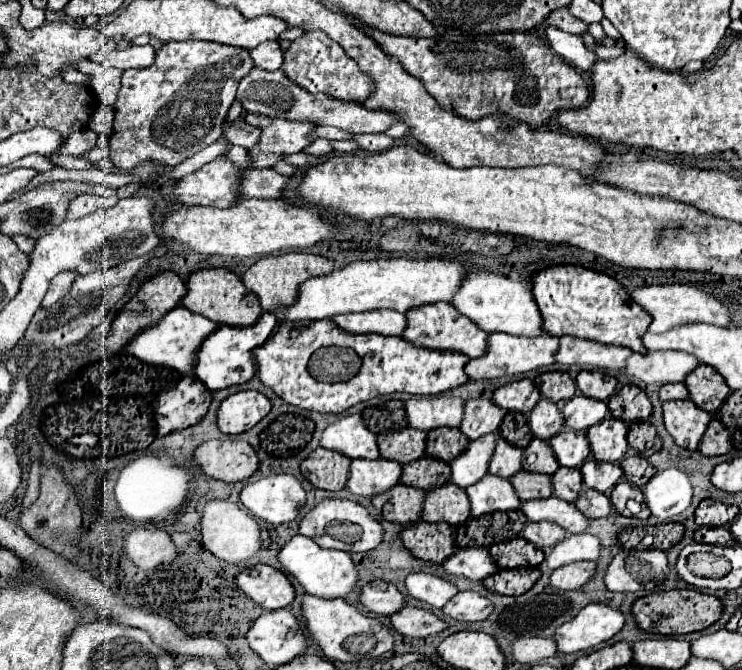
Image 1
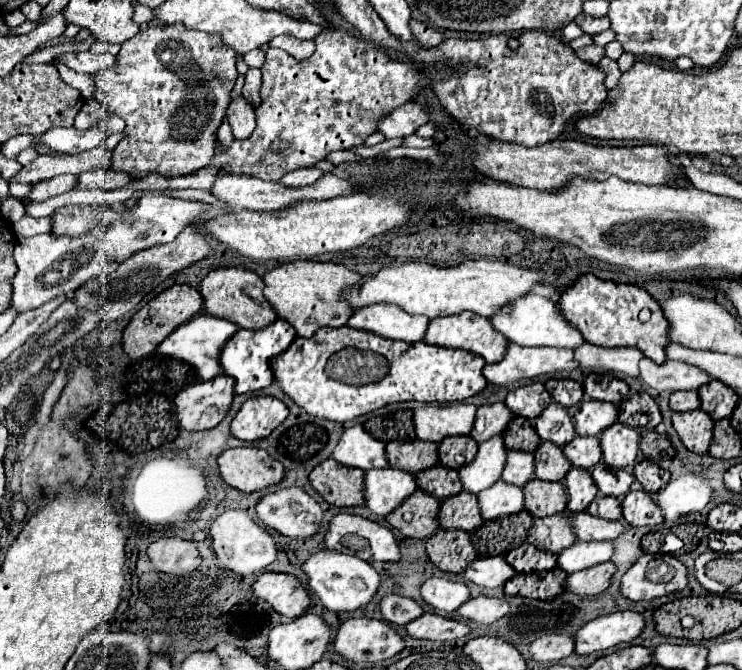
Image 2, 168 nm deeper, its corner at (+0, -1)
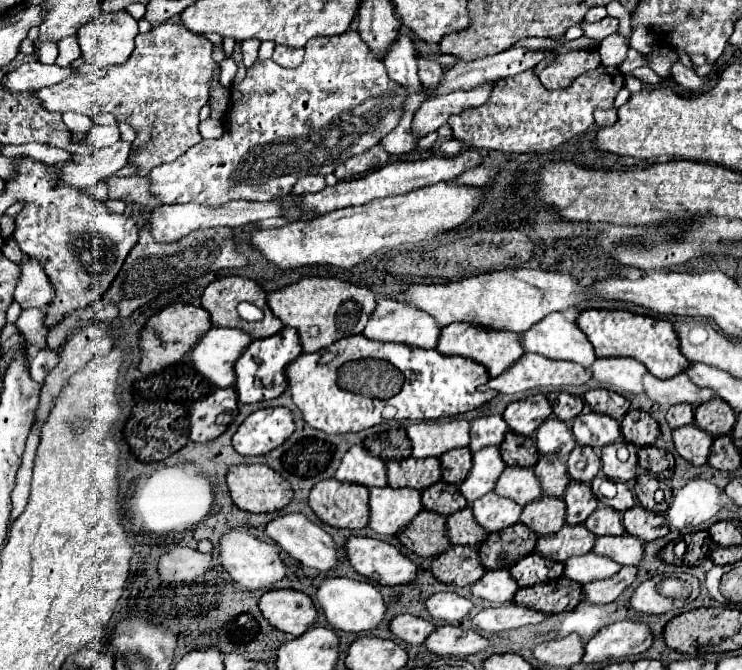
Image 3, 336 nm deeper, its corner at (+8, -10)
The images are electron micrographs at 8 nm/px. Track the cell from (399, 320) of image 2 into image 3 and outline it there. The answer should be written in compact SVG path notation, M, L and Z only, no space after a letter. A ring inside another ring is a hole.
M378 299L378 307L370 315L362 335L374 341L396 341L420 349L434 349L440 329L434 317L418 311L418 307L404 305L396 299Z

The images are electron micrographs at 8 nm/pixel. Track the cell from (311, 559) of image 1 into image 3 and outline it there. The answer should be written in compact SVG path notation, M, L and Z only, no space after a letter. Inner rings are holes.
M330 577L330 579L322 581L316 597L318 597L322 611L326 611L328 623L340 631L350 631L350 633L362 635L366 631L376 629L386 617L386 603L384 603L380 591L372 583L354 581L354 579L346 579L346 577Z

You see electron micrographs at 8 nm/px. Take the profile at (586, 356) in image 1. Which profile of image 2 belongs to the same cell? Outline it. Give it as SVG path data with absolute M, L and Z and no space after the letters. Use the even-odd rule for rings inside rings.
M588 342L574 348L574 358L578 358L580 366L604 368L626 376L638 376L638 360L642 356L644 354L638 348L602 348Z

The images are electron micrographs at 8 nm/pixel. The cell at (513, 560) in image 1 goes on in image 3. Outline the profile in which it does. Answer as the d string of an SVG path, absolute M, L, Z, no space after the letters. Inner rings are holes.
M534 553L534 555L520 559L510 569L510 573L520 587L532 587L536 583L546 583L546 581L554 581L554 579L562 577L564 565L554 559L546 559L538 553Z

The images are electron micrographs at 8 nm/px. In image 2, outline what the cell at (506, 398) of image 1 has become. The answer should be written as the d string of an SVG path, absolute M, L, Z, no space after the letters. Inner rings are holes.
M534 382L528 386L520 386L514 388L506 394L504 404L516 414L516 416L524 416L524 418L538 418L542 414L542 410L552 402L550 394L546 392L544 384Z

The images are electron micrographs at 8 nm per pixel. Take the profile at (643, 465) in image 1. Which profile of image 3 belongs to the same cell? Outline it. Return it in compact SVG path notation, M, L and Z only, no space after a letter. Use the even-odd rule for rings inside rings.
M646 473L646 475L636 477L636 481L634 481L634 495L636 495L638 503L640 503L642 507L646 507L648 511L664 513L668 505L666 505L666 503L658 505L658 503L654 501L654 493L656 493L658 489L660 489L660 479L658 479L656 475Z

